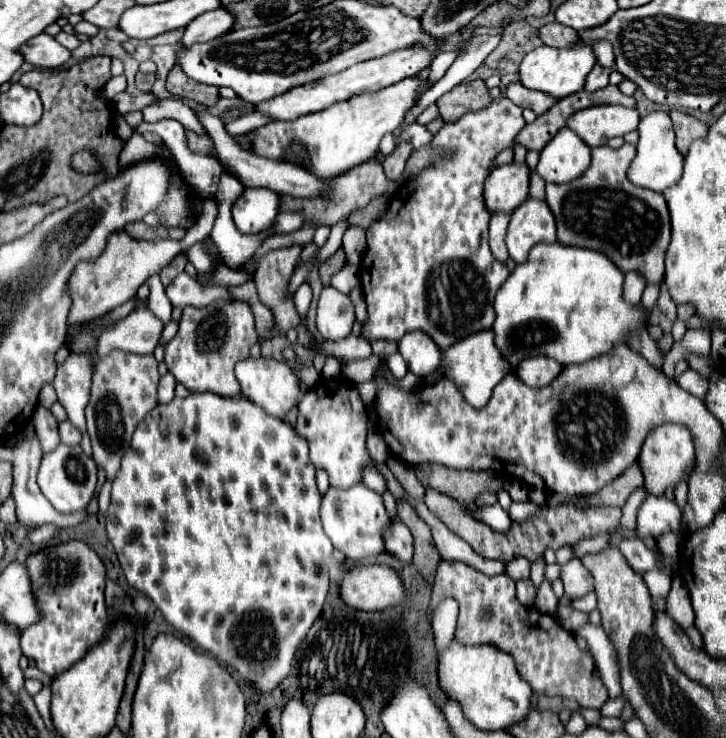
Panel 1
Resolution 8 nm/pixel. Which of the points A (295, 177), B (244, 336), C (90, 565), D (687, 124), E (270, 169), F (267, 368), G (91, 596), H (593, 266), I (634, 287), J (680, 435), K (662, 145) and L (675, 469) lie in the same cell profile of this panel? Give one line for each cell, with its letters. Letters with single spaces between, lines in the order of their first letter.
A E
B
C G
D
F
H
I
J L
K

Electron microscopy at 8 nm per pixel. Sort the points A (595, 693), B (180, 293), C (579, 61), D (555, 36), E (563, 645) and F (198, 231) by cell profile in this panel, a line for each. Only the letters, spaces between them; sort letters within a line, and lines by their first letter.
A E
B
C
D
F

